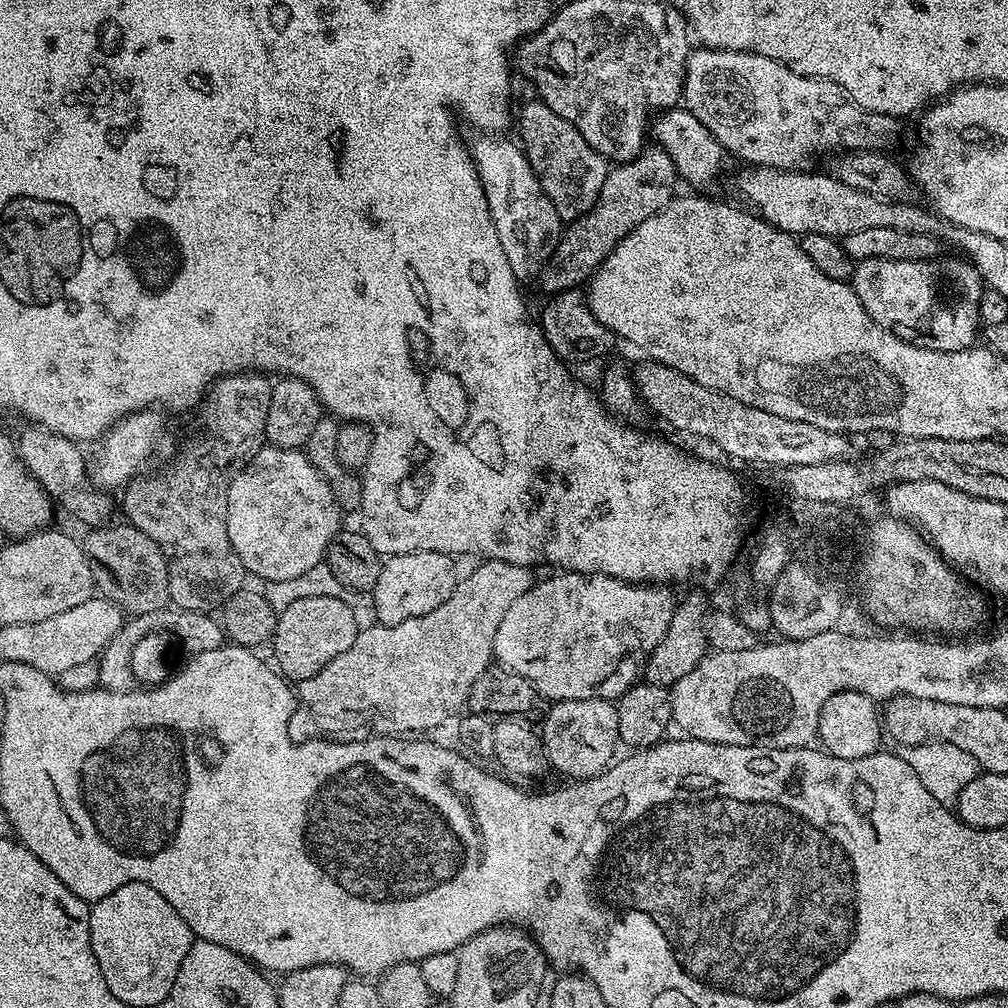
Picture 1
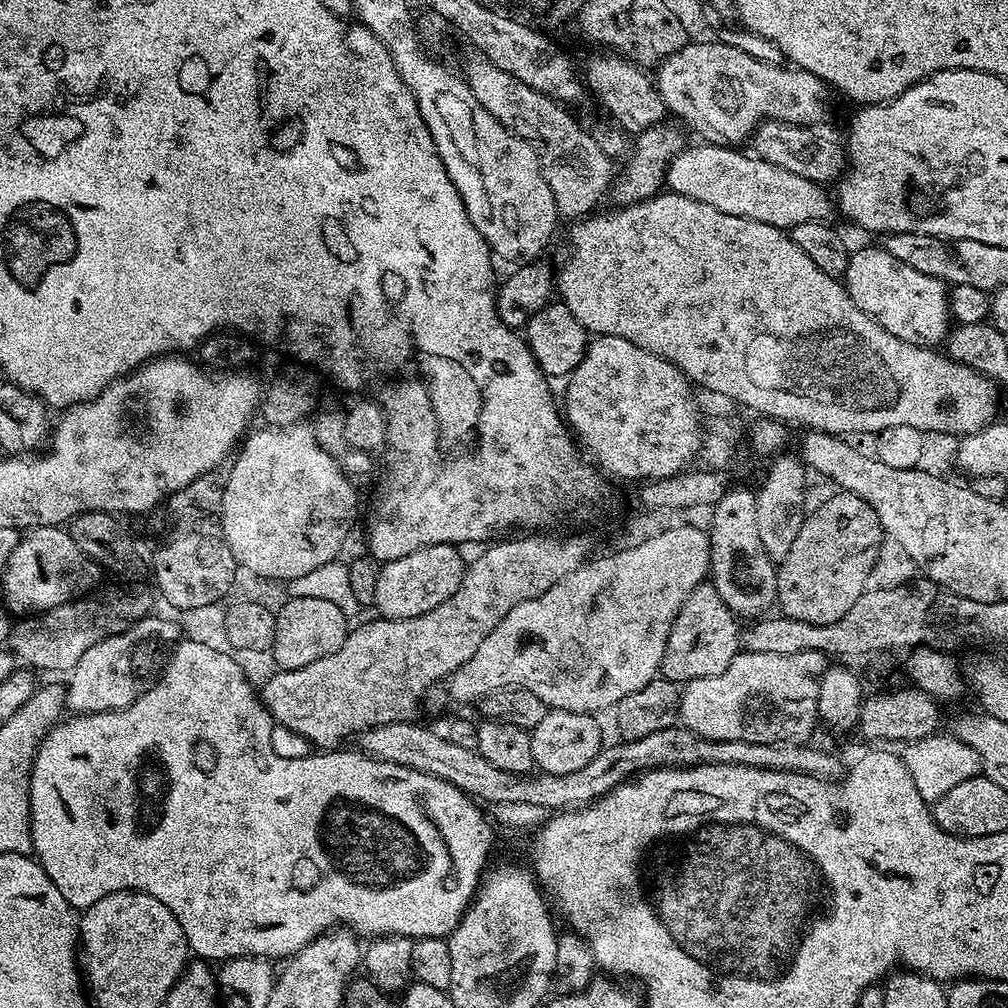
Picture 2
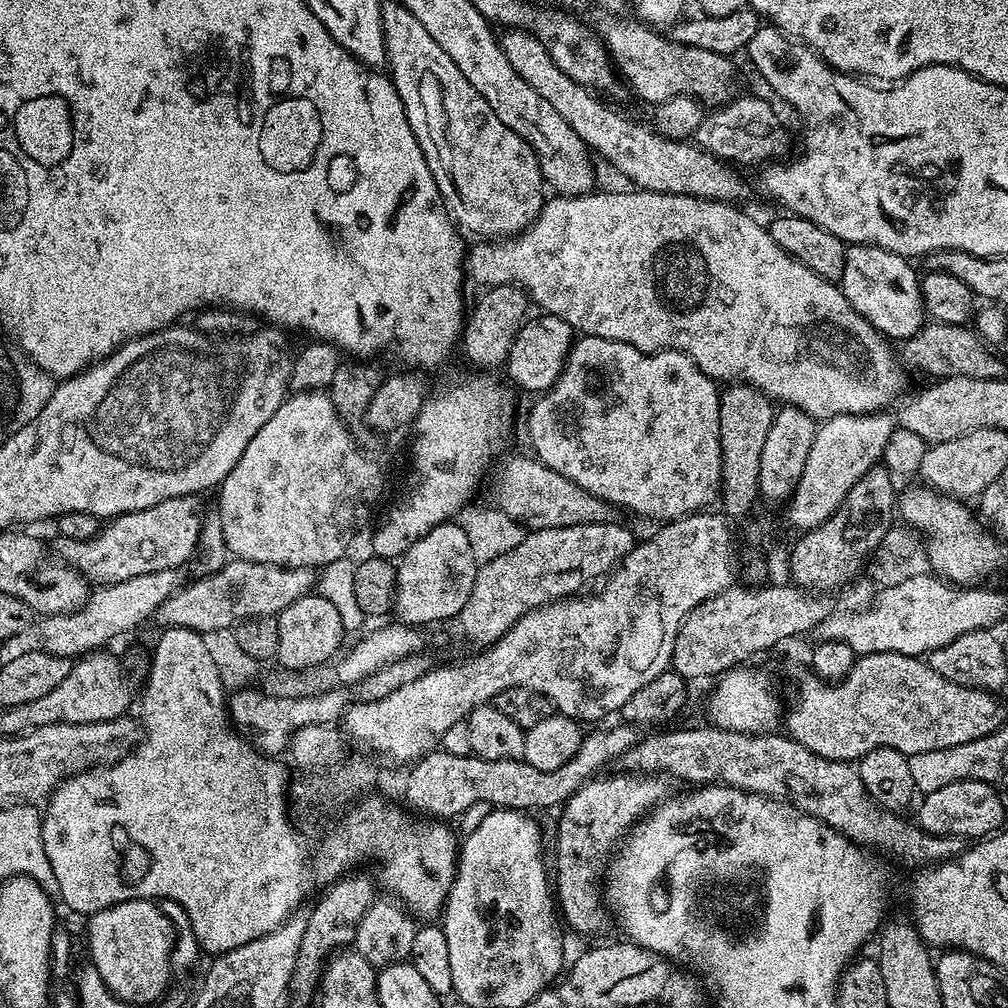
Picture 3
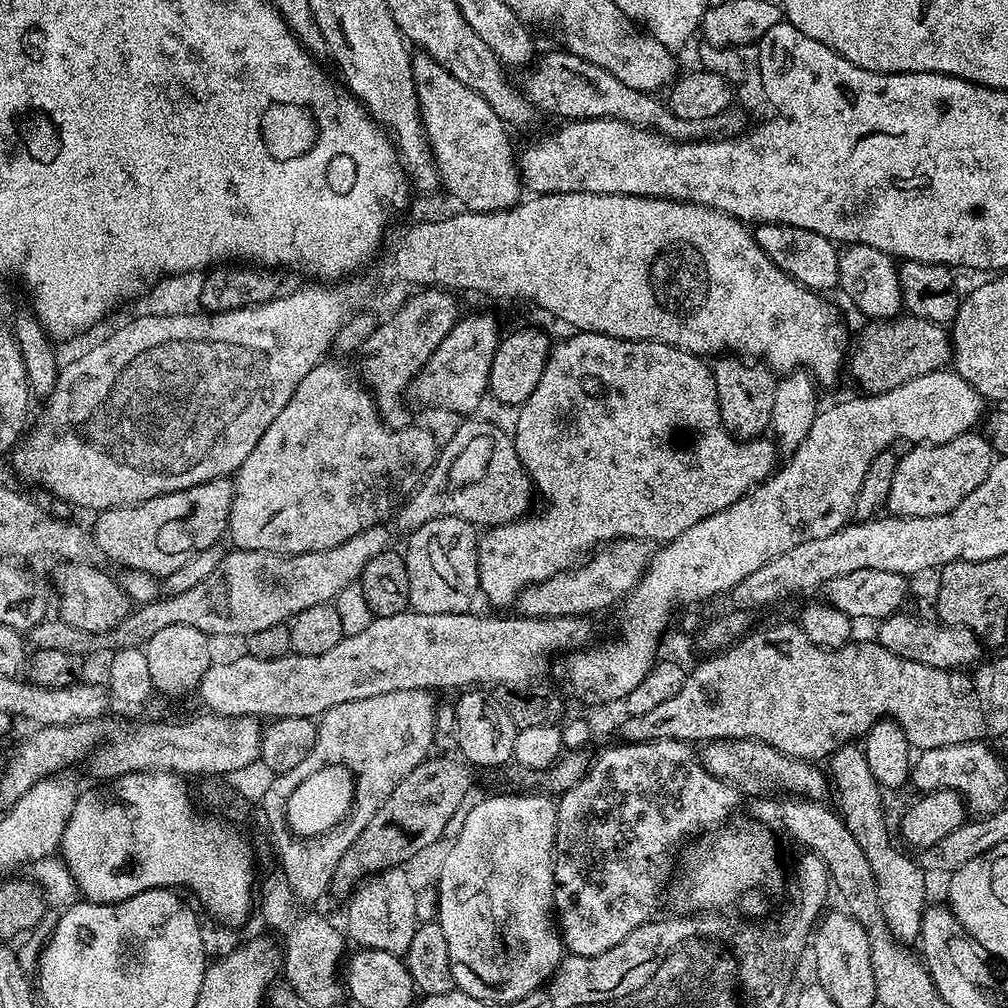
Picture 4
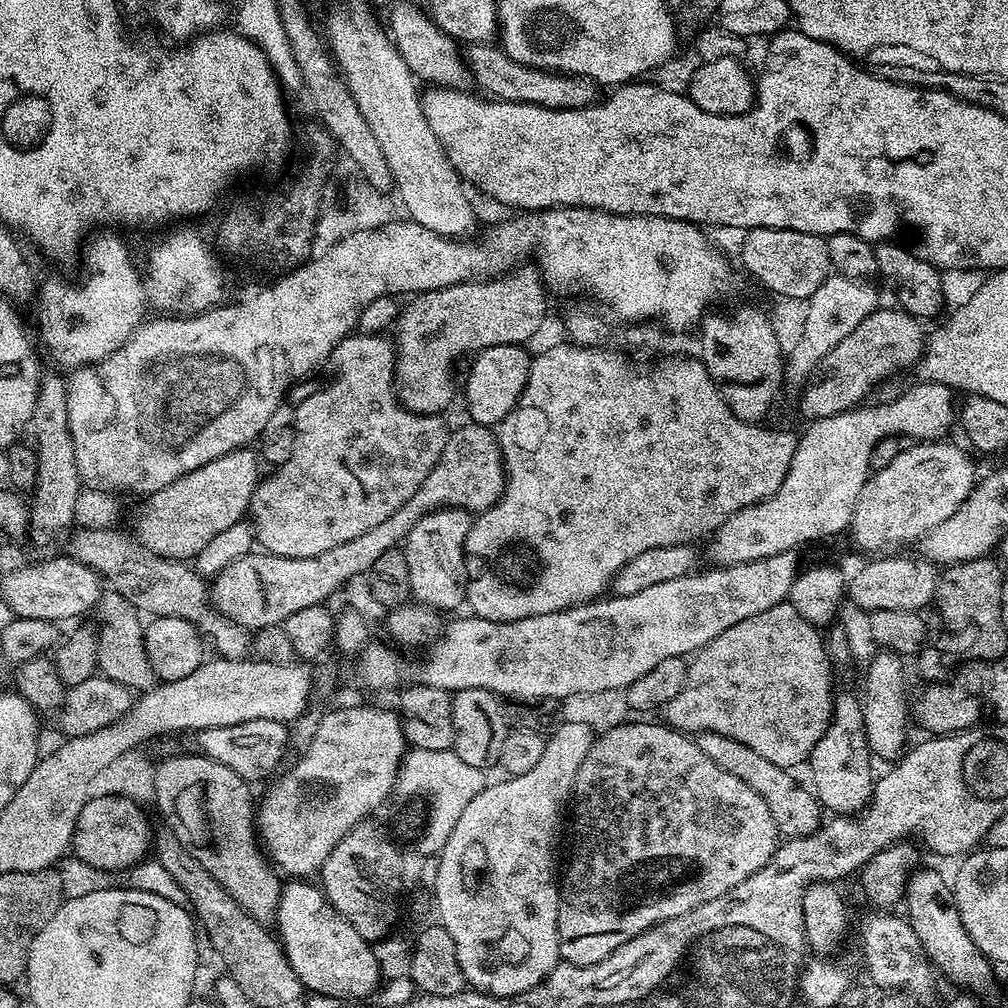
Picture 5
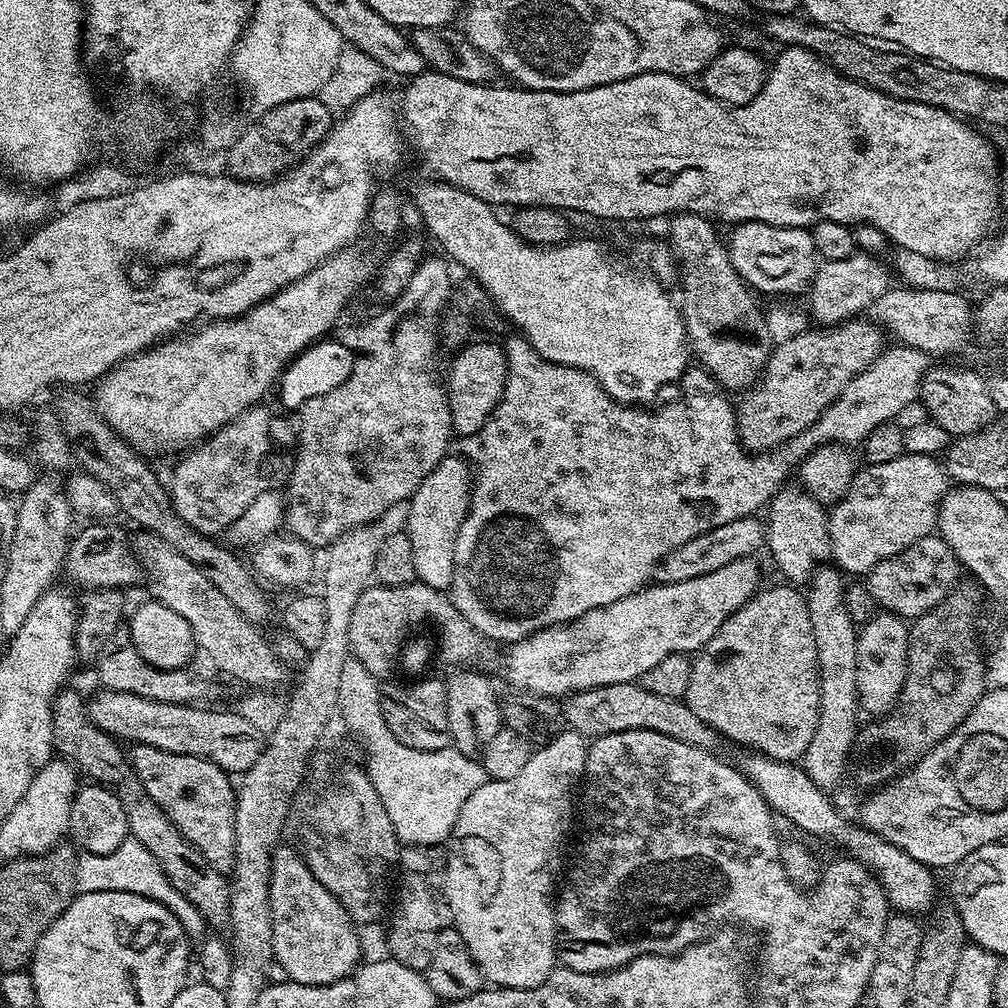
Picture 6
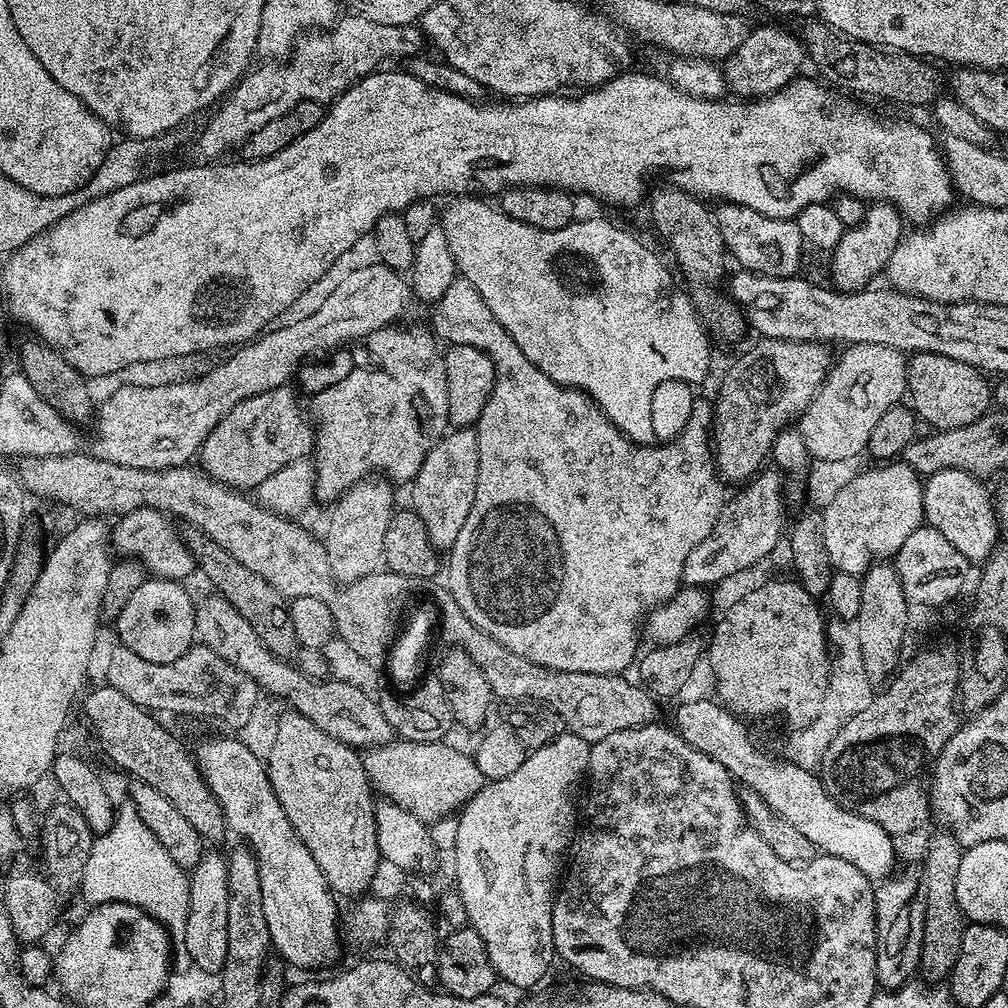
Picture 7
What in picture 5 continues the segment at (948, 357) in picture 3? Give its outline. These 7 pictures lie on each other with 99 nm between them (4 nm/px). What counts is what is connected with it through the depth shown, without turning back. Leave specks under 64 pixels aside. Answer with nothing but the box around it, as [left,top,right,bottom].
[800,306,926,421]

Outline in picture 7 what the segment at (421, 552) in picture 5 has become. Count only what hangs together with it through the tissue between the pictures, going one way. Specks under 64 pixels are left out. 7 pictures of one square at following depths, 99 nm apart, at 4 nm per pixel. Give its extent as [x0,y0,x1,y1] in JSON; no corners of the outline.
[411,428,478,550]

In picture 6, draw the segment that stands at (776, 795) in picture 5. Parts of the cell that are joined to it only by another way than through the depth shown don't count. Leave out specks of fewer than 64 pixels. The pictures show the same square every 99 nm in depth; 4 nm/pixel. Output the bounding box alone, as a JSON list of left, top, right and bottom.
[563,682,722,750]

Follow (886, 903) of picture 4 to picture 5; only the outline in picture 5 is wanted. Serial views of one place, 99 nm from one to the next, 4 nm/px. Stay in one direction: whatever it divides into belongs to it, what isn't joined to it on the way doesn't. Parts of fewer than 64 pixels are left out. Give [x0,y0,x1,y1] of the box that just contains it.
[806,692,874,816]

